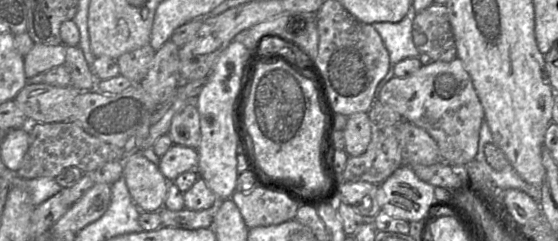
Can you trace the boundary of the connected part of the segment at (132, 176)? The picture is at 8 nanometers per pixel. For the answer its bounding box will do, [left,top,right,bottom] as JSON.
[123,152,169,212]

